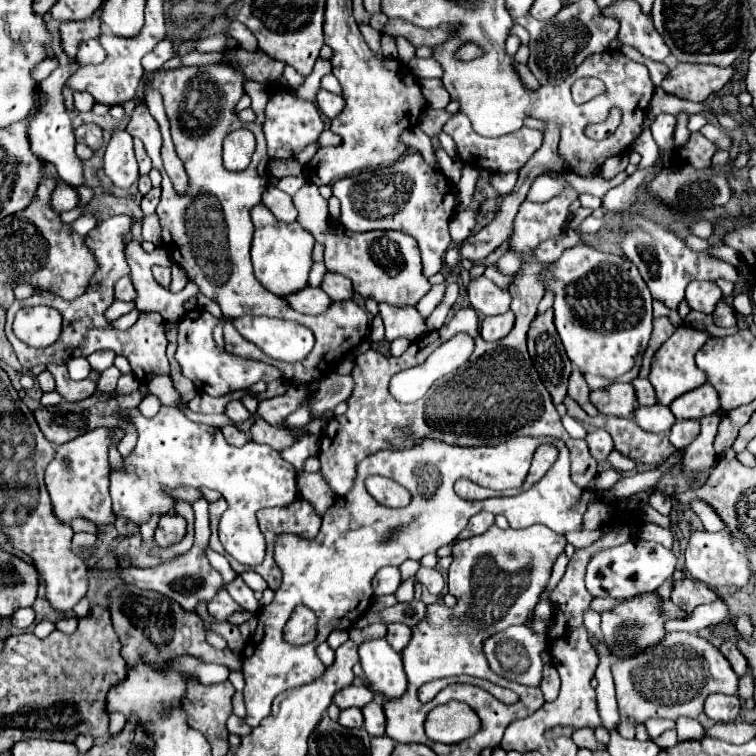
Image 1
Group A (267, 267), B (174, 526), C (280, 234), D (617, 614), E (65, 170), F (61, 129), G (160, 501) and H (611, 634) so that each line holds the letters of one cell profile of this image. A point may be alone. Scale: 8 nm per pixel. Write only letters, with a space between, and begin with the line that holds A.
A C
B
D H
E F
G

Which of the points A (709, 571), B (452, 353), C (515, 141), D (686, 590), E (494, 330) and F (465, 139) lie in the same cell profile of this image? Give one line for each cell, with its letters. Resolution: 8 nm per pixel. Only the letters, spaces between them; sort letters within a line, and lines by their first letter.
A
B
C F
D
E

